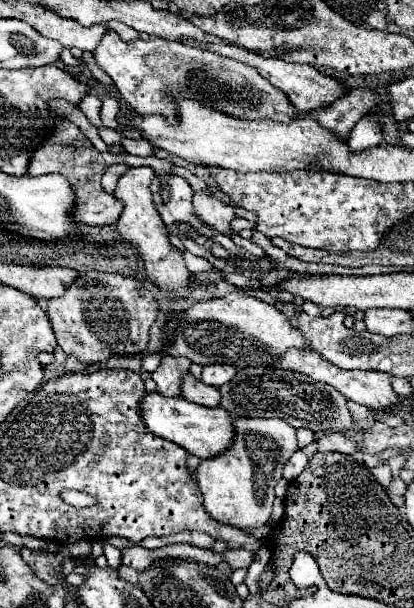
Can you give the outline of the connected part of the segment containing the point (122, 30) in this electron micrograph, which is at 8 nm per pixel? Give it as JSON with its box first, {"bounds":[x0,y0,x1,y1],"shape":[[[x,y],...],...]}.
{"bounds":[111,23,139,41],"shape":[[[115,23],[115,25],[111,25],[111,29],[113,29],[117,35],[121,35],[123,39],[127,39],[127,41],[133,41],[133,39],[139,37],[139,33],[137,33],[133,27],[123,25],[123,23]]]}

